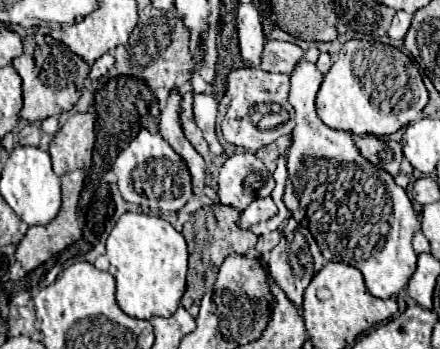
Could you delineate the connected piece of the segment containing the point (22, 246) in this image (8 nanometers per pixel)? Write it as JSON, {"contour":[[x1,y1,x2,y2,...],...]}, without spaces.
{"contour":[[84,171,66,173,62,177,62,207,60,207,60,213,46,227,30,227,28,233,22,237,22,241,18,243,16,259,20,261,20,265,26,271,36,269,44,261,48,261,52,255,64,251,68,245,76,243,82,237,82,231,78,227,78,219,76,219,76,207,78,207,78,197,80,197,80,191,82,191,82,183,84,183]]}

